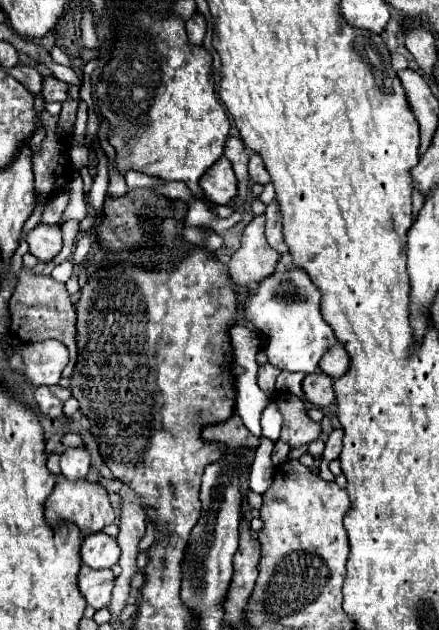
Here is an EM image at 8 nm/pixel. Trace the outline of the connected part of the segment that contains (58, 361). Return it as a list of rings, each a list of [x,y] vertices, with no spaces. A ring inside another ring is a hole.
[[[56,339],[28,343],[20,347],[20,355],[26,365],[26,375],[32,385],[56,385],[62,377],[62,369],[68,365],[68,349]]]

